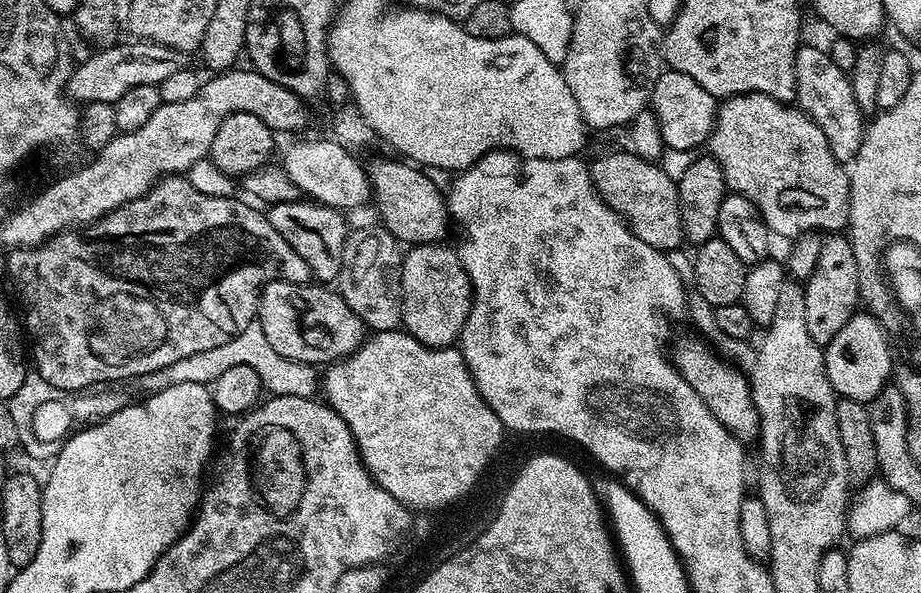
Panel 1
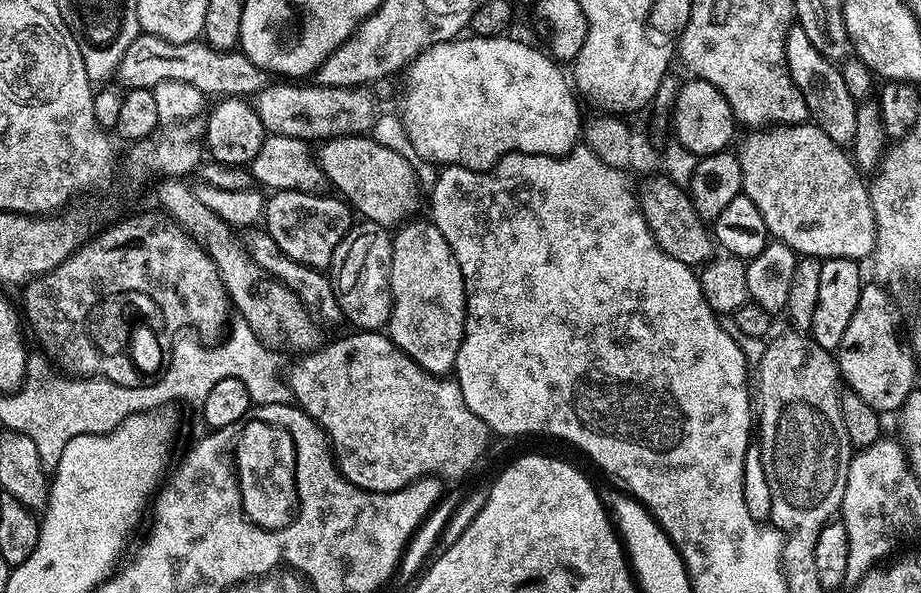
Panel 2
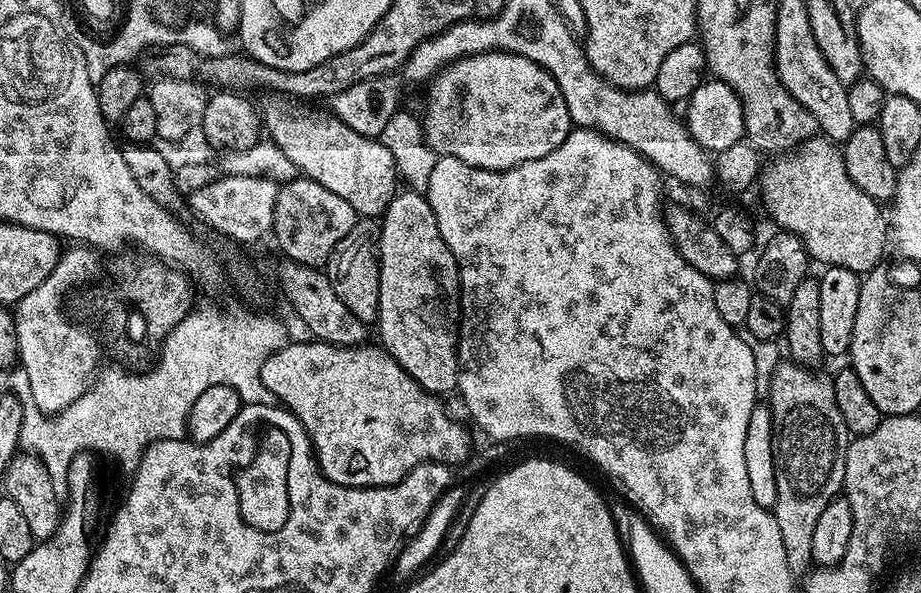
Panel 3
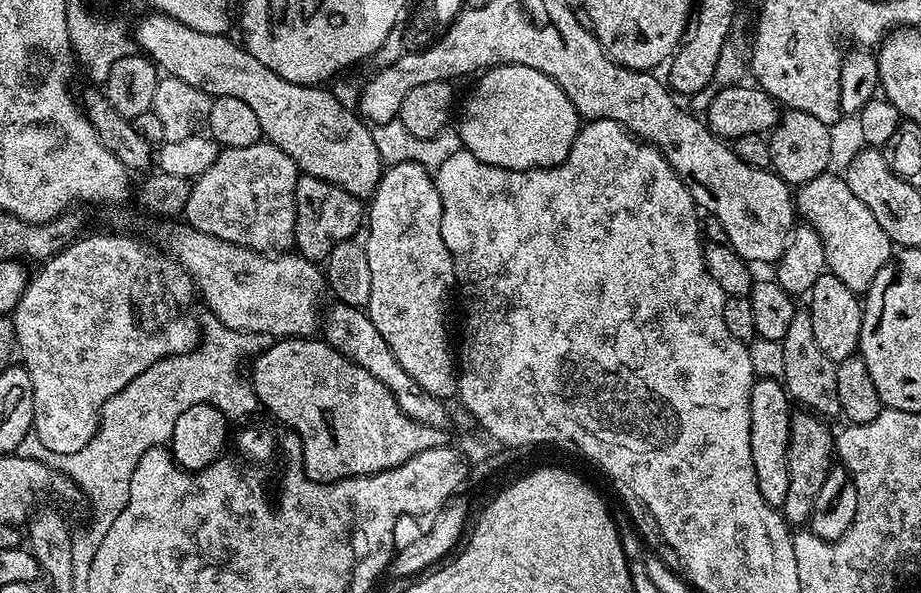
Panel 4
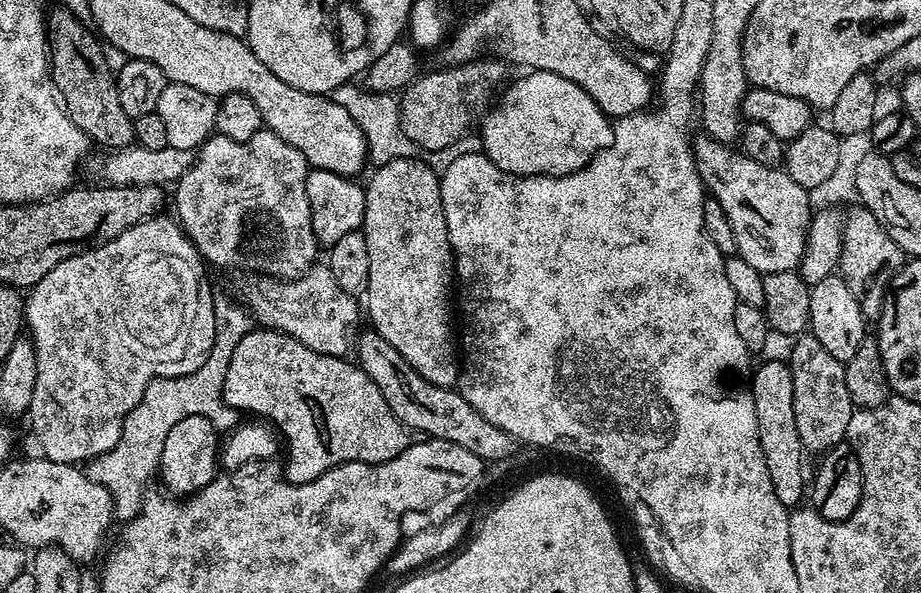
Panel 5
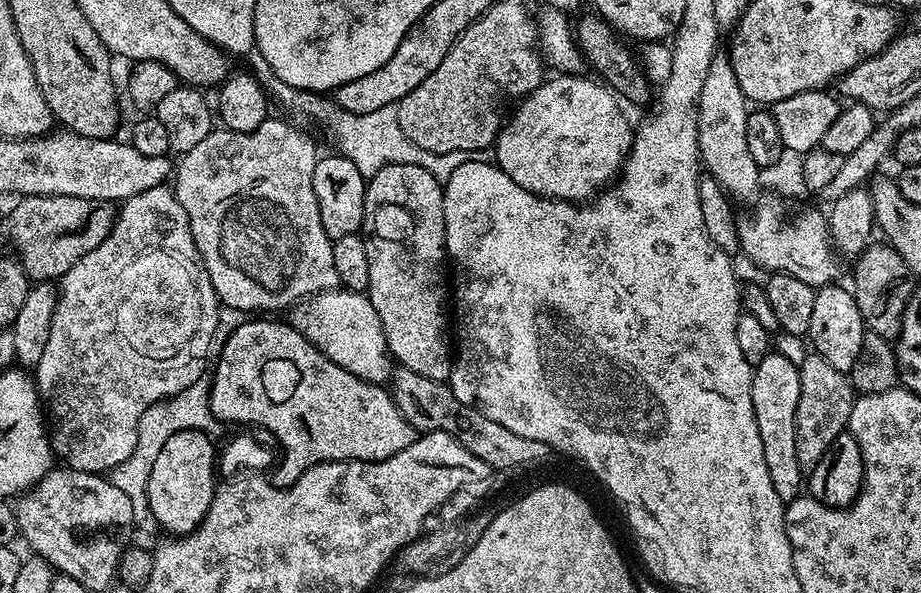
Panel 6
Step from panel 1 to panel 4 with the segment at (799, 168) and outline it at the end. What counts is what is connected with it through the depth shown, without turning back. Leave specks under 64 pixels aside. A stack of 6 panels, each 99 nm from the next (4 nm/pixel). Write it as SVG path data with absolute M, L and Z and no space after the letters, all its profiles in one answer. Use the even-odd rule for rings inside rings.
M825 174L799 185L794 192L794 203L799 219L820 235L827 271L831 275L842 278L842 282L846 282L846 286L850 286L852 292L857 294L867 292L869 286L874 282L878 270L885 268L893 259L894 245L891 238L882 230L882 226L878 224L878 218L874 218L874 214L870 214L870 210L866 210L866 202L861 202L854 195L854 190L850 190L847 179L843 175Z

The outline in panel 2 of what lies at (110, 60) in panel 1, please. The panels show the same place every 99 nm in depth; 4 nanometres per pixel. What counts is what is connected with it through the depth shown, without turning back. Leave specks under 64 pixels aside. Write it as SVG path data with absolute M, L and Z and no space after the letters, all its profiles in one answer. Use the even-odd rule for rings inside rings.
M140 34L118 62L114 80L124 90L152 89L154 85L167 80L178 80L198 86L198 90L202 90L208 98L246 98L269 83L270 76L257 64L250 62L250 58L240 50L219 52L205 44L203 39L175 44L157 36Z

